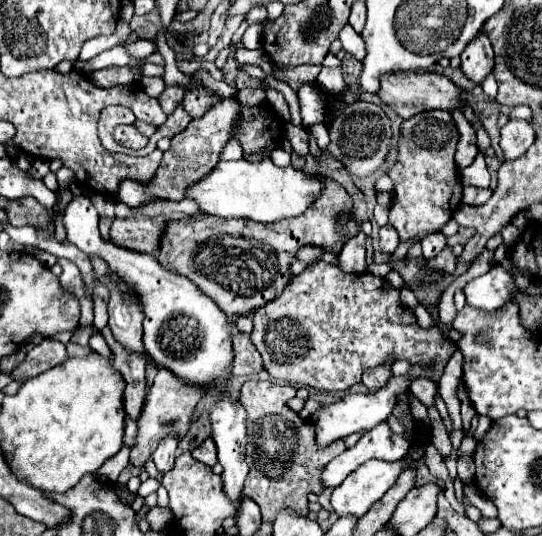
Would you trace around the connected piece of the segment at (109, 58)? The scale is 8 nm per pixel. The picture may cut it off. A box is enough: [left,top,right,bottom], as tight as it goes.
[75,47,139,73]

